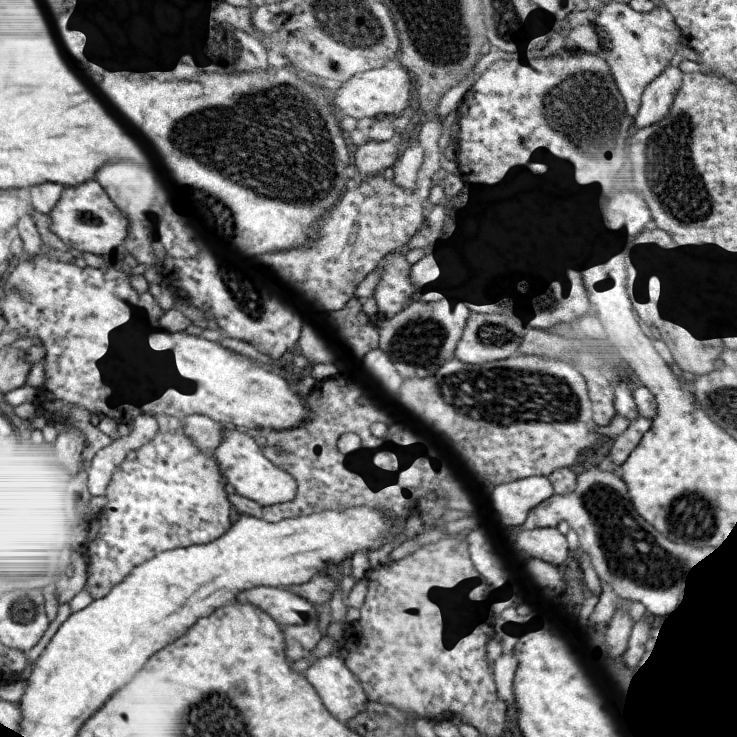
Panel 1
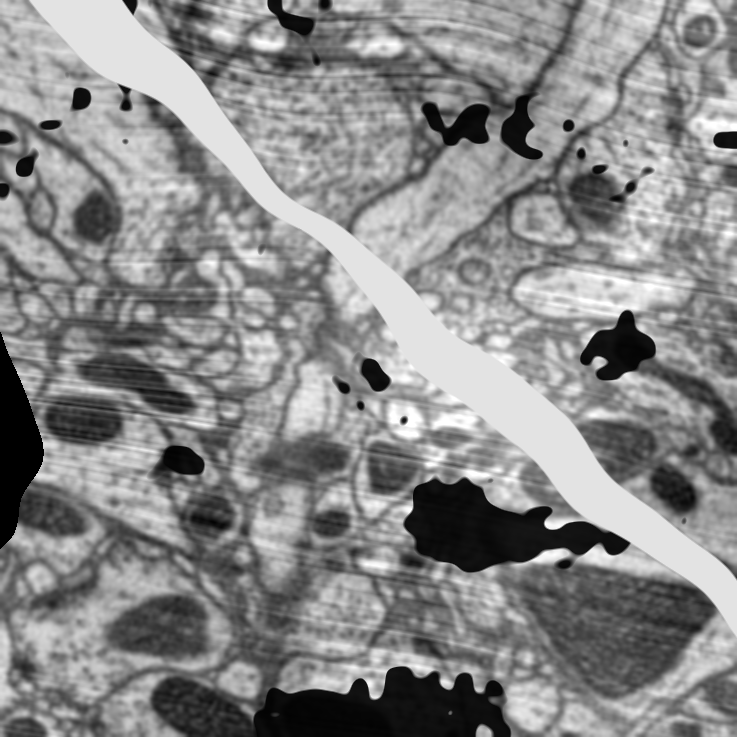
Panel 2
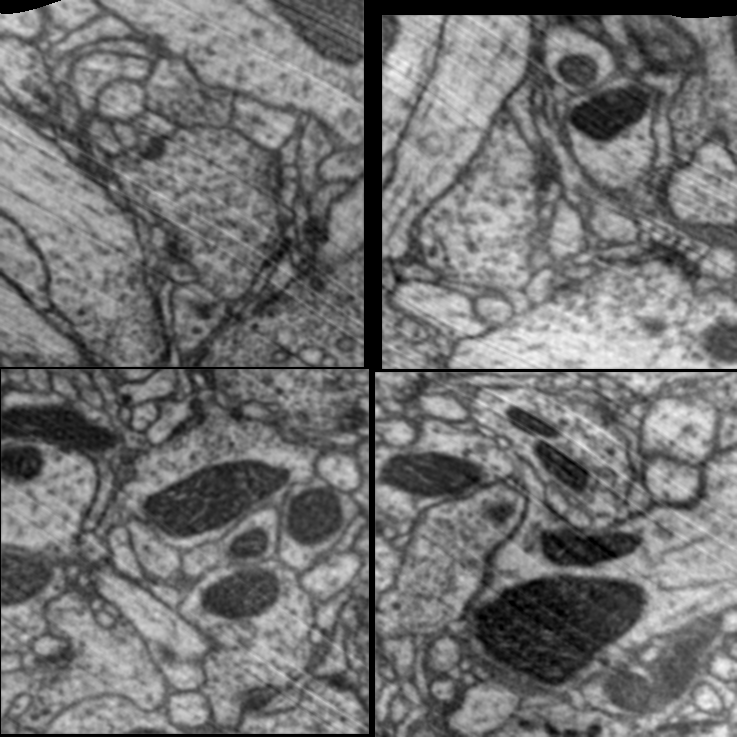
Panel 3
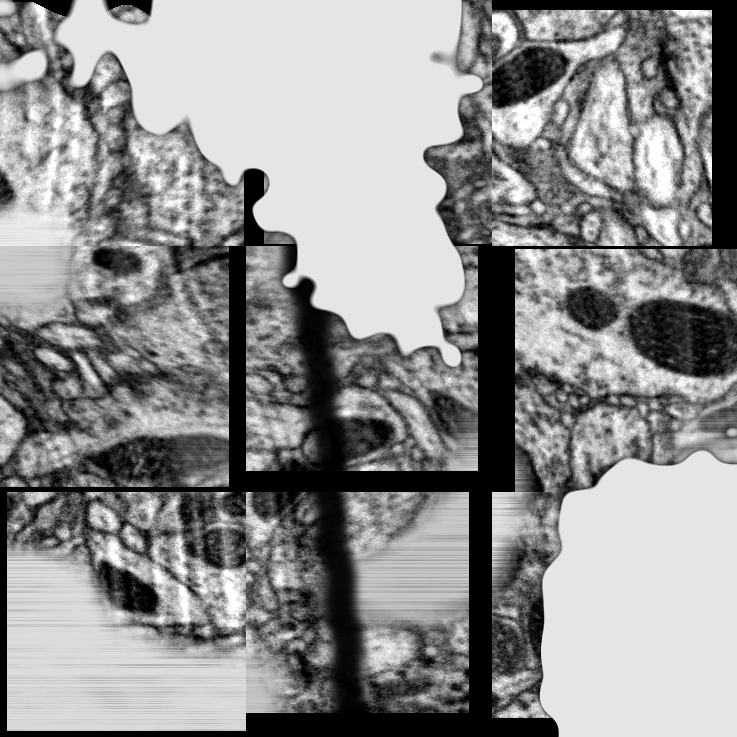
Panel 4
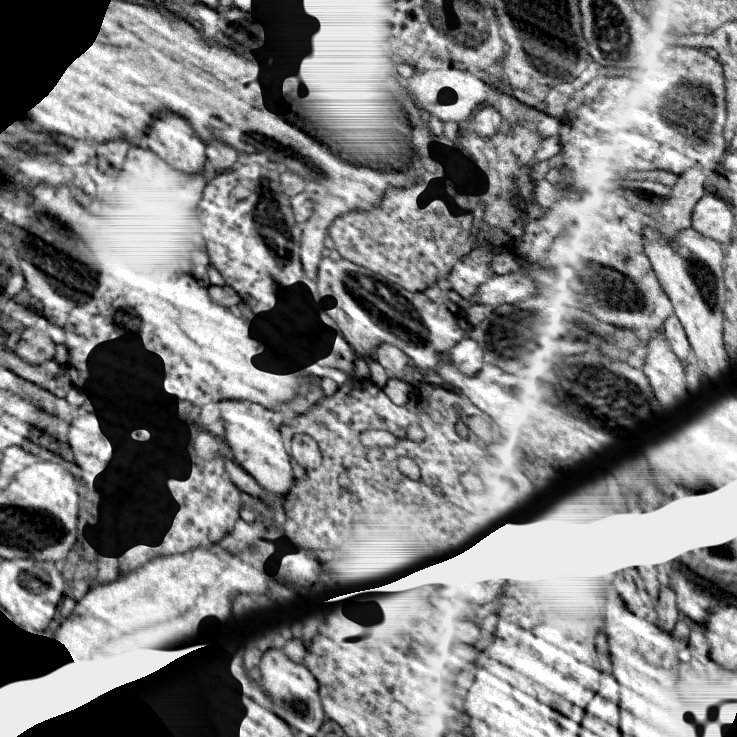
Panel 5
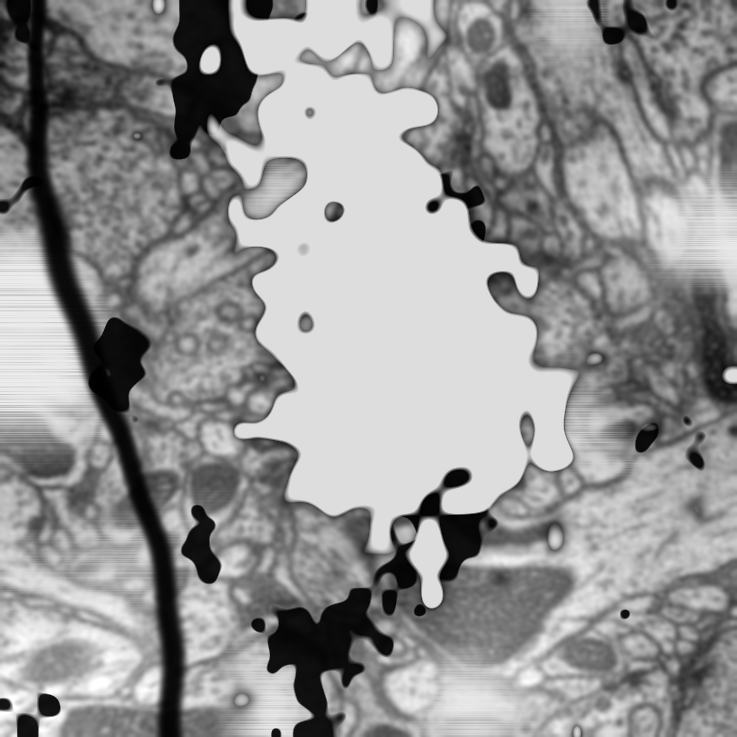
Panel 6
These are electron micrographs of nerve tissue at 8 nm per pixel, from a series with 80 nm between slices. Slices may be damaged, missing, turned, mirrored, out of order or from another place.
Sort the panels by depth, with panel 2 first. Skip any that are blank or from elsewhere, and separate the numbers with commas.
2, 6, 1, 3, 5, 4

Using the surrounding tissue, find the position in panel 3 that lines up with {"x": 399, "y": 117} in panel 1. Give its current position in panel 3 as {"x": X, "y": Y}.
{"x": 437, "y": 704}

